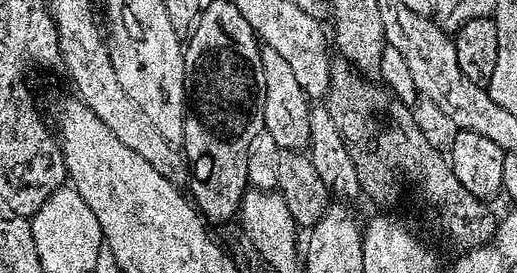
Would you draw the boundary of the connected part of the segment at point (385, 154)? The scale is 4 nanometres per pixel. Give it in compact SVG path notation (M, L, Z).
M335 56L330 62L330 86L326 92L324 98L324 104L328 115L332 115L332 123L336 123L336 127L340 131L340 139L344 139L344 148L348 151L348 156L352 158L352 163L356 163L356 179L360 179L360 187L362 188L362 193L365 196L370 196L372 200L378 205L390 205L398 196L402 193L402 184L405 181L411 181L412 184L418 185L418 193L423 197L424 200L430 201L430 205L434 208L434 213L438 216L438 225L442 228L442 233L455 245L456 250L465 251L468 249L476 248L478 245L483 245L486 241L490 240L494 236L494 231L496 228L496 217L490 214L490 205L487 202L480 200L476 195L472 195L472 191L468 191L464 187L464 183L460 183L460 179L456 179L456 171L450 165L450 158L445 152L442 153L429 141L428 138L422 134L422 129L418 126L418 121L414 118L414 109L411 106L406 105L404 102L399 101L397 97L390 91L387 91L381 84L373 85L371 78L369 76L363 75L354 68L351 61L345 61L342 57Z

